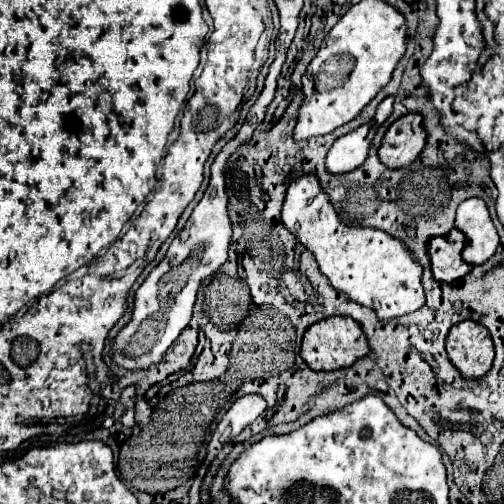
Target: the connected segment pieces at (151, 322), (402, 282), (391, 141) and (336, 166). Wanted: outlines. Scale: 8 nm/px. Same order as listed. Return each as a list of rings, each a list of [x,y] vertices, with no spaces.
[[[228,152],[218,156],[212,164],[210,186],[206,188],[202,200],[194,208],[180,236],[174,238],[166,256],[160,264],[146,276],[140,288],[134,294],[134,308],[130,322],[116,334],[110,350],[110,360],[126,370],[148,370],[152,364],[158,364],[170,344],[180,336],[188,326],[192,316],[192,306],[196,300],[198,286],[204,278],[216,272],[228,258],[230,244],[230,218],[228,218],[228,198],[224,192],[224,166]]]
[[[302,176],[288,186],[284,204],[282,204],[282,224],[300,240],[308,252],[314,254],[320,272],[330,280],[332,288],[344,292],[356,304],[372,308],[380,320],[392,320],[410,312],[416,312],[424,306],[424,290],[420,284],[422,266],[412,258],[408,248],[392,238],[390,234],[376,230],[376,228],[348,228],[336,218],[336,210],[328,202],[328,196],[320,190],[316,176]]]
[[[406,114],[388,128],[378,148],[378,158],[384,166],[404,168],[418,158],[426,144],[426,134],[420,122],[420,114]]]
[[[364,124],[356,130],[352,130],[350,134],[338,138],[328,156],[326,156],[326,168],[332,172],[332,174],[340,174],[340,172],[350,172],[354,168],[358,168],[366,156],[368,156],[368,148],[370,148],[370,142],[368,142],[368,130],[370,130],[370,124]]]

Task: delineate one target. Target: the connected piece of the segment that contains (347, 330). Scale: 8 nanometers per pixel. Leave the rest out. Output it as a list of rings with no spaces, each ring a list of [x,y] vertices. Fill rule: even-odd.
[[[330,316],[312,324],[302,340],[302,358],[312,370],[338,370],[352,366],[358,358],[368,354],[368,342],[360,324],[352,318]]]

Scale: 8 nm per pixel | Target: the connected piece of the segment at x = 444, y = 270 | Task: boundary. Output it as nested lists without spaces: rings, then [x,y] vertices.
[[[456,228],[448,236],[436,236],[428,242],[428,256],[432,276],[438,282],[454,282],[470,272],[470,264],[466,264],[460,256],[464,248],[464,234]]]

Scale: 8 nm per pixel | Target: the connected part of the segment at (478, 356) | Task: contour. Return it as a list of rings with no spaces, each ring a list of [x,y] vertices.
[[[464,320],[450,328],[446,336],[446,352],[454,368],[466,380],[486,376],[494,362],[494,344],[490,332],[474,320]]]

